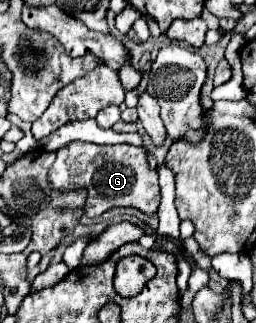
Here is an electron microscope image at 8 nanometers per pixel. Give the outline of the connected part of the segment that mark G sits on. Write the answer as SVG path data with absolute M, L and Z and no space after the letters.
M70 142L70 144L62 146L56 152L56 162L52 164L52 168L48 172L48 182L58 192L70 192L70 190L86 188L88 196L86 196L86 204L84 204L84 214L88 218L98 218L106 210L118 208L118 206L122 206L122 208L136 208L136 210L144 212L146 216L154 216L158 212L158 204L160 204L158 174L156 174L156 170L148 168L146 150L144 148L136 148L132 144L98 146L98 144L88 144L88 142Z

